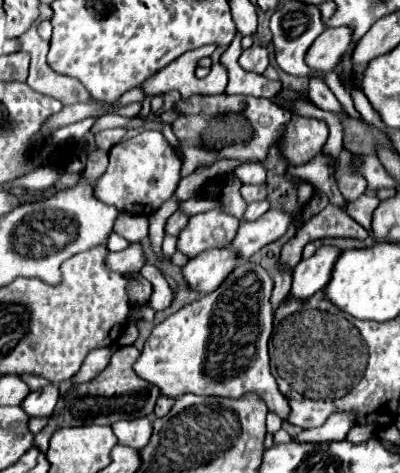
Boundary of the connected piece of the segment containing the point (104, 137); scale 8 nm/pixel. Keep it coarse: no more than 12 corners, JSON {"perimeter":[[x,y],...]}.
{"perimeter":[[126,127],[96,133],[100,149],[110,151],[126,135]]}

